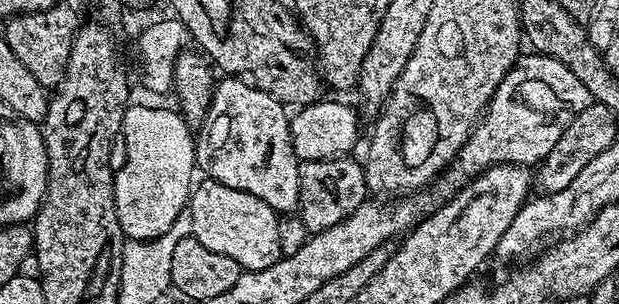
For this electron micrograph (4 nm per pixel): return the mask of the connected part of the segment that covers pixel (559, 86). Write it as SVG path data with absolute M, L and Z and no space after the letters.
M520 55L505 74L471 137L438 177L437 185L443 198L454 196L475 177L498 164L538 165L547 157L549 150L557 146L569 122L593 103L589 90L581 86L581 78L577 78L573 70L566 68L557 58L530 55Z

